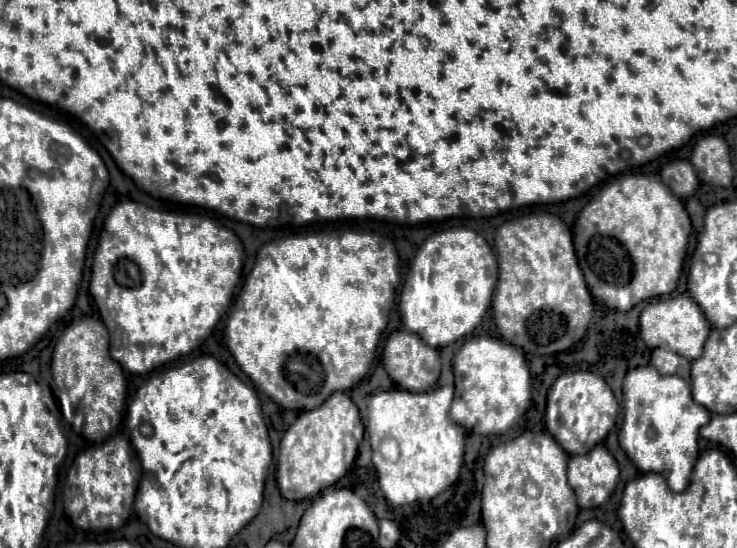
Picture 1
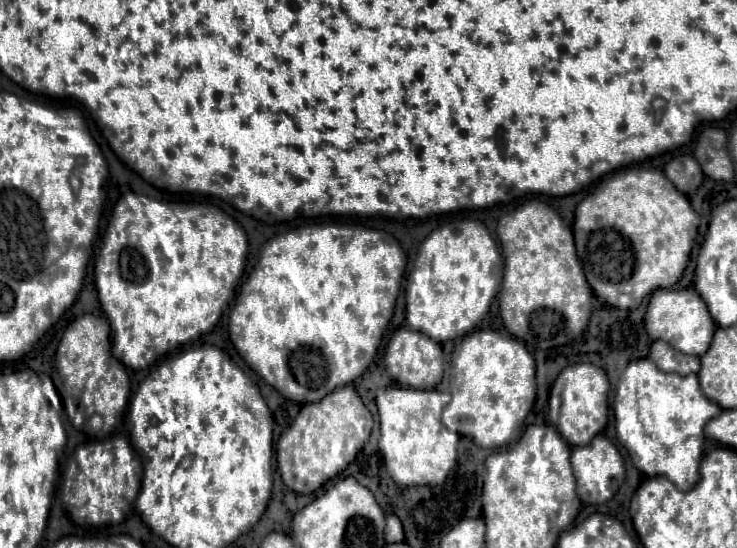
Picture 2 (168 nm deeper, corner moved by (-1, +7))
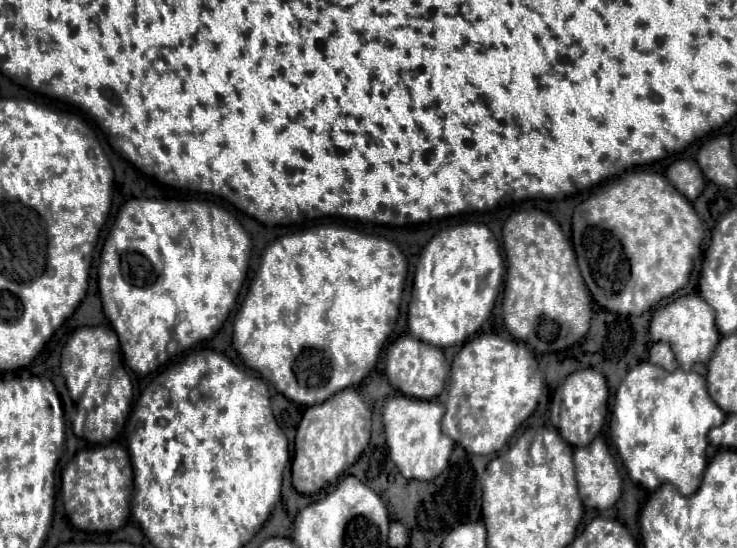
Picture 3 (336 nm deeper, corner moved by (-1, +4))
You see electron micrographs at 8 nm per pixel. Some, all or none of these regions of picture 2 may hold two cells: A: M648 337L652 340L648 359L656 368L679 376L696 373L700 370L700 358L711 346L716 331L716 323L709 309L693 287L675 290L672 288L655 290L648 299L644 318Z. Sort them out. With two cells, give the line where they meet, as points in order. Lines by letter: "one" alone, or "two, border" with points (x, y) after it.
A: two, border (653, 341), (655, 339), (664, 340), (676, 350), (699, 358)

